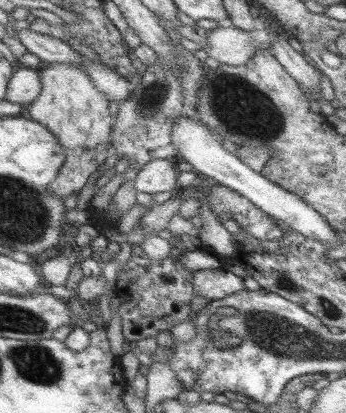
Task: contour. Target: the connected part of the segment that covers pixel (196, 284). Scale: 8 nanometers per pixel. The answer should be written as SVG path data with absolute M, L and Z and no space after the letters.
M224 269L198 270L191 274L190 282L198 296L207 300L221 300L245 290L244 280Z

